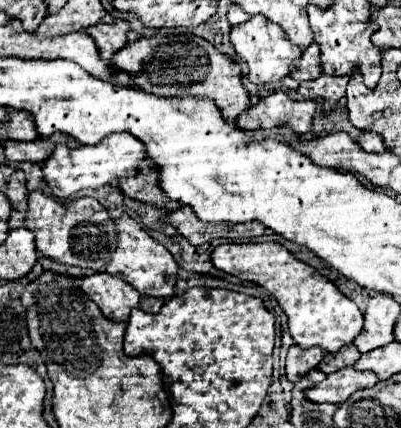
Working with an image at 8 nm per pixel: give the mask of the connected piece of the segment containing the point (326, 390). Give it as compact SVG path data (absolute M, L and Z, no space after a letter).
M344 366L334 374L328 374L322 384L306 390L306 398L312 402L344 402L362 388L372 388L378 382L376 372L356 370L354 366Z

